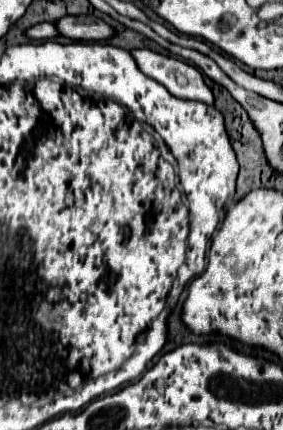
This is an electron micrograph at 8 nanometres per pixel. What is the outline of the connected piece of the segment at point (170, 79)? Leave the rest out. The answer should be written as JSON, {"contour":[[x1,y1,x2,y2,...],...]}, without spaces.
{"contour":[[136,49,132,51,140,71,154,81,162,83,172,95,180,99,192,99,192,101,202,101,212,105,214,97,212,91,206,87,200,71,176,57,160,55,150,49]]}

